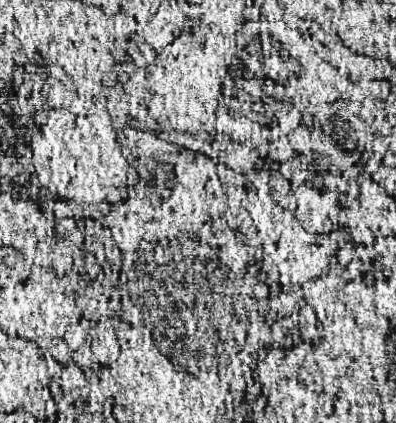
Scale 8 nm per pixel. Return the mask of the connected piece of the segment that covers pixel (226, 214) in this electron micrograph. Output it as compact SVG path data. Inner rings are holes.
M216 163L216 173L226 193L226 205L220 213L220 219L228 225L230 231L240 231L244 235L256 235L254 223L246 211L246 197L252 189L250 177L232 171L224 163Z

